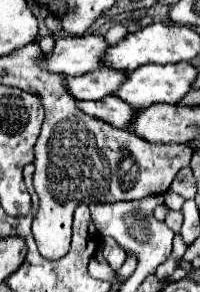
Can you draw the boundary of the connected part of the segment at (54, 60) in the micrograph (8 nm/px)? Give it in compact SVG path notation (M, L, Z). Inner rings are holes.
M86 34L84 38L58 38L54 42L54 52L50 52L50 54L42 52L38 66L52 74L70 74L70 76L84 74L88 70L100 68L100 66L96 66L96 58L100 58L100 50L104 50L104 46L108 46L108 44L98 34Z

